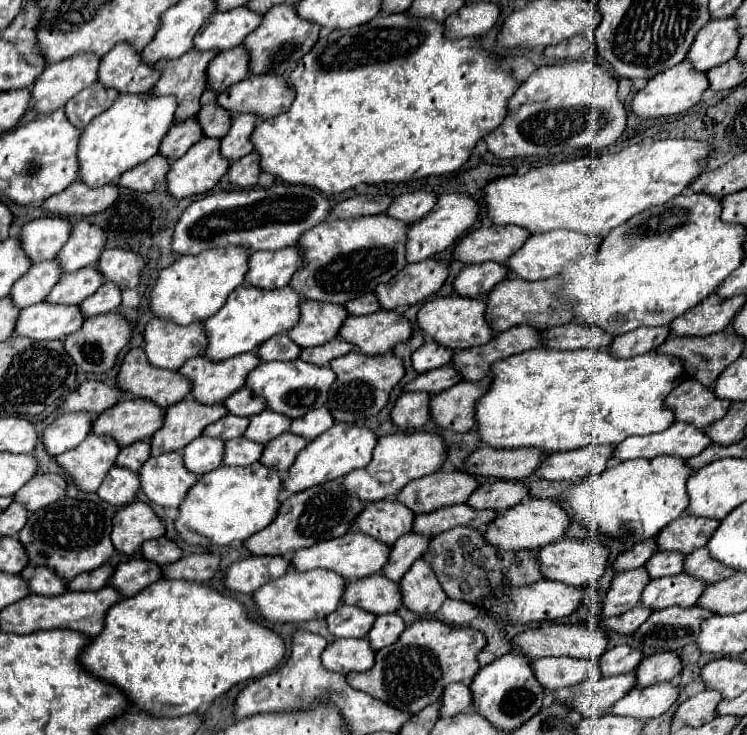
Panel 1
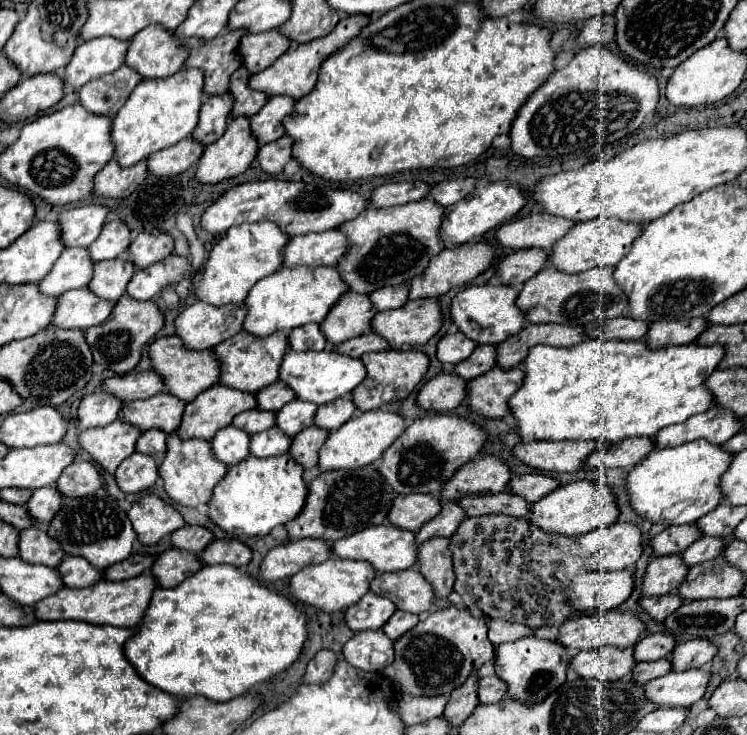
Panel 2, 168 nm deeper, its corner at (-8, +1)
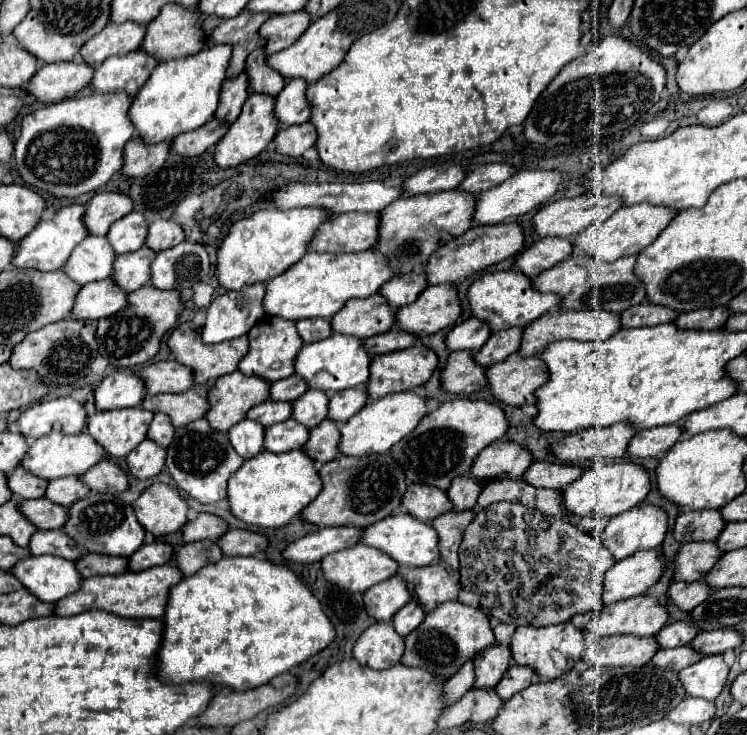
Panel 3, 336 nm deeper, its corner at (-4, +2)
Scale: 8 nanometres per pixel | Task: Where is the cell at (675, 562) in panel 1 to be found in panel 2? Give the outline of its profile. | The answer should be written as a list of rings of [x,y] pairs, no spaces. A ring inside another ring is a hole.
[[[702,536],[696,542],[692,542],[680,554],[682,556],[682,562],[686,566],[696,566],[696,564],[702,564],[702,562],[708,562],[714,556],[718,556],[718,550],[722,550],[722,546],[726,544],[726,540],[728,538],[708,538],[708,536]]]

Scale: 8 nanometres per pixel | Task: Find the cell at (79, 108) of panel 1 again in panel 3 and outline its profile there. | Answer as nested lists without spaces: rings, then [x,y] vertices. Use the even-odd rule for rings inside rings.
[[[144,49],[108,57],[100,67],[96,67],[92,87],[96,93],[128,91],[134,95],[142,89],[158,63],[160,61],[156,61],[156,57],[146,53]]]

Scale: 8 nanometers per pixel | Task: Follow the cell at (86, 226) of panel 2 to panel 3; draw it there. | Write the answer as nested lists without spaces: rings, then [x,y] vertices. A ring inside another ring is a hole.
[[[96,193],[86,209],[84,223],[90,231],[90,235],[106,235],[110,225],[130,213],[134,209],[134,203],[124,193]]]

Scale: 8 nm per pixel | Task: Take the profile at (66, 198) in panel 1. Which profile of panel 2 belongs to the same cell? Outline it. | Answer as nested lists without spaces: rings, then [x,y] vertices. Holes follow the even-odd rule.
[[[110,160],[94,176],[94,194],[102,198],[126,198],[130,196],[146,178],[146,162],[122,170],[114,160]]]

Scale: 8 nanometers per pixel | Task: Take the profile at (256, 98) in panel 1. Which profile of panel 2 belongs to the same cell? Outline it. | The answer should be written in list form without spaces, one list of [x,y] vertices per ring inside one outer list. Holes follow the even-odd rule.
[[[342,18],[332,34],[324,36],[322,40],[318,38],[314,42],[300,44],[298,48],[282,54],[270,68],[266,68],[258,74],[252,74],[252,78],[248,82],[248,88],[264,92],[268,98],[272,98],[272,96],[290,96],[290,98],[298,100],[298,98],[306,96],[314,88],[316,76],[318,76],[318,66],[320,66],[322,58],[326,58],[326,56],[330,56],[330,52],[342,48],[346,44],[346,40],[354,38],[354,34],[360,32],[362,26],[366,26],[366,22],[368,22],[366,18]]]

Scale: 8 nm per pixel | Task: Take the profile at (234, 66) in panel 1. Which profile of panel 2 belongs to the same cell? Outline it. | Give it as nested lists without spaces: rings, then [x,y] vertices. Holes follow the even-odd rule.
[[[268,30],[262,34],[244,34],[238,46],[238,58],[250,74],[256,74],[268,68],[274,60],[278,60],[278,56],[282,56],[288,48],[290,42],[278,30]]]

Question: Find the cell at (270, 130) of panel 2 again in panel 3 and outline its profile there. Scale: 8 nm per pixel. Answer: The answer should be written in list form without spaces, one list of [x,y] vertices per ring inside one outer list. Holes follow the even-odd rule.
[[[290,79],[282,93],[276,95],[276,117],[284,125],[306,123],[310,117],[310,103],[306,99],[306,79]]]

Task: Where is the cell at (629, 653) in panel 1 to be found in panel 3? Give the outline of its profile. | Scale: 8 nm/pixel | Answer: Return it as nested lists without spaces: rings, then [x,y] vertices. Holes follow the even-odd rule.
[[[676,621],[676,623],[668,623],[656,637],[660,647],[680,647],[680,645],[688,645],[702,629],[694,623],[688,621]]]

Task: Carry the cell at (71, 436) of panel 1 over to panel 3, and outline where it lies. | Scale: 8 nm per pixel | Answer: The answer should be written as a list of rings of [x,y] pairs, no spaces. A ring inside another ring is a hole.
[[[116,369],[104,377],[94,393],[96,409],[124,409],[138,407],[146,397],[146,385],[138,371]]]

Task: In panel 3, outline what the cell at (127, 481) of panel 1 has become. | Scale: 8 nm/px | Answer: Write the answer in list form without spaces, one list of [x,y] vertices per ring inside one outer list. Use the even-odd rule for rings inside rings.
[[[152,439],[142,441],[130,455],[128,455],[128,469],[132,477],[150,479],[158,475],[166,461],[166,449],[154,443]]]

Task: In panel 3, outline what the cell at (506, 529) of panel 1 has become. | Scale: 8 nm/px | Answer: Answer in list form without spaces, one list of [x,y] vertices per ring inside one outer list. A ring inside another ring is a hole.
[[[614,463],[592,467],[570,485],[564,487],[564,505],[574,519],[580,517],[616,517],[646,499],[650,493],[650,475],[636,463]]]

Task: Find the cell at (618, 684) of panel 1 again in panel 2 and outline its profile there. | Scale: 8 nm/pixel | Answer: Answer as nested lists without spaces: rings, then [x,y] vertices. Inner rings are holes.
[[[662,658],[662,660],[656,660],[656,662],[638,662],[632,672],[630,672],[630,678],[634,684],[646,684],[650,682],[652,678],[660,678],[662,674],[668,674],[670,672],[670,662],[668,658]]]

